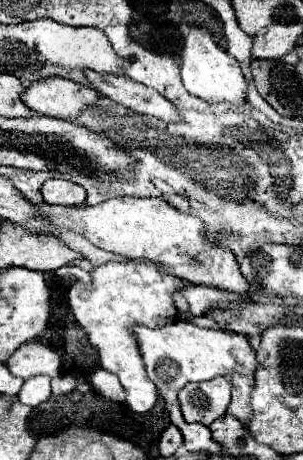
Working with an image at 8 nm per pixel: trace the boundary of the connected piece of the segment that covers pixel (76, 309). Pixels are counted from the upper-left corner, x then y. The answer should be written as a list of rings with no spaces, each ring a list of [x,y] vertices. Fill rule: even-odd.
[[[145,260],[107,262],[93,270],[91,284],[77,282],[69,288],[69,304],[77,324],[87,332],[89,342],[97,348],[101,368],[113,372],[119,378],[127,394],[125,404],[137,414],[145,414],[155,406],[157,388],[145,376],[145,366],[129,326],[141,324],[159,328],[177,320],[177,308],[171,298],[173,290],[181,290],[181,280],[153,268],[153,264],[145,264]]]

